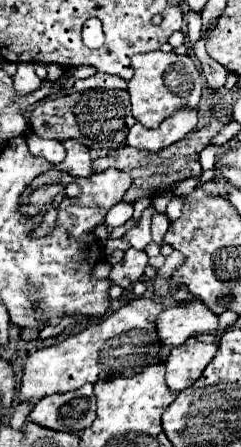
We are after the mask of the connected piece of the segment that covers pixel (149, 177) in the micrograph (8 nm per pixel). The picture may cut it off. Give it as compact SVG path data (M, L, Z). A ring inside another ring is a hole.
M211 94L213 98L213 104L219 104L217 110L215 110L215 118L203 126L199 132L193 132L189 138L185 140L179 140L159 152L149 152L149 150L135 150L131 146L125 146L125 148L117 148L117 150L111 150L107 156L101 156L97 160L93 160L93 170L95 172L103 172L107 168L117 168L121 172L127 172L131 174L133 178L133 184L129 188L129 194L127 194L127 200L125 202L137 202L141 196L157 196L157 192L163 192L163 190L171 190L177 182L185 180L185 178L197 178L201 176L201 166L199 166L199 152L211 144L211 138L225 126L225 122L221 122L221 118L225 118L225 110L221 104L223 98L219 94Z

